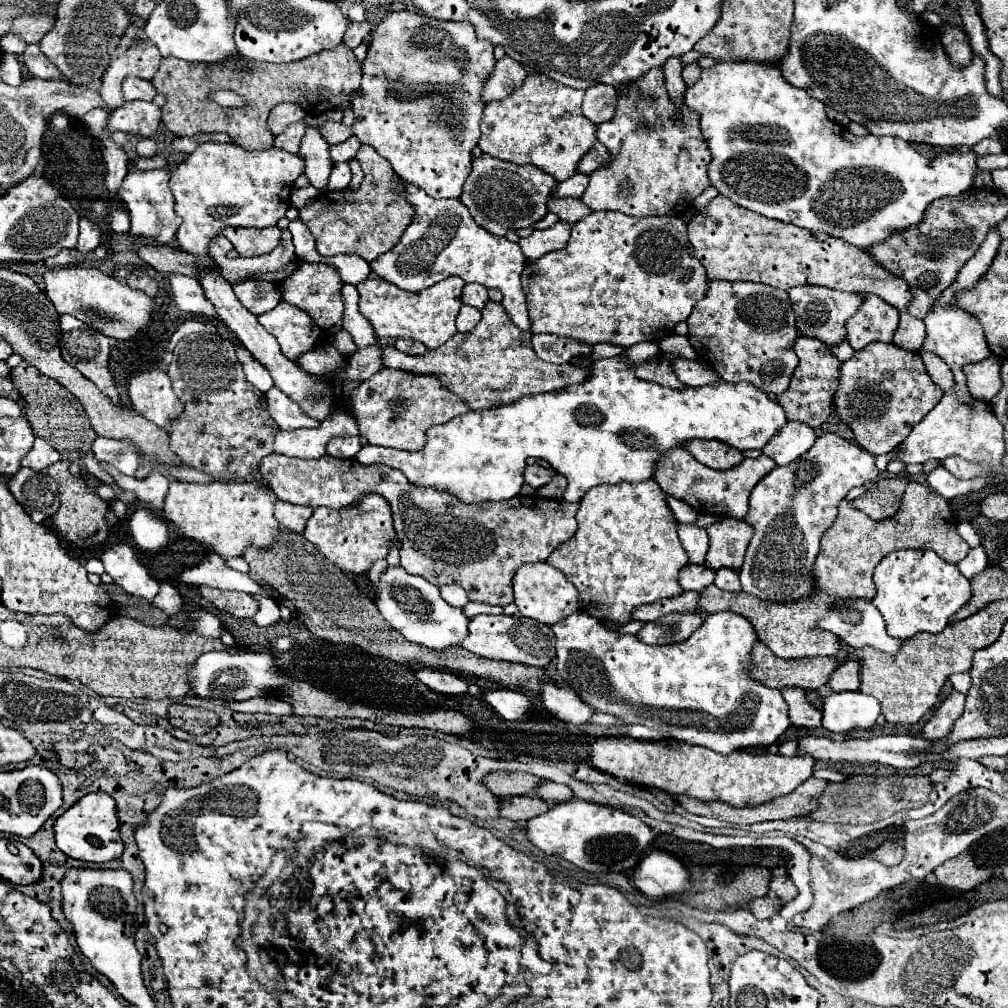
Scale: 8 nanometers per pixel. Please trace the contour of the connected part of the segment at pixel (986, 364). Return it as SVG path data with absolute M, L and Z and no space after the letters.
M987 357L979 363L965 365L963 373L967 377L967 387L973 397L981 401L991 401L1001 389L1001 363L997 357Z

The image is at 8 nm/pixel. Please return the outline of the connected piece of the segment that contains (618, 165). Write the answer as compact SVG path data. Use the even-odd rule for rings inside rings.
M651 69L645 77L627 83L623 93L619 93L617 109L611 121L597 125L597 139L609 149L611 161L601 165L591 173L589 187L583 193L585 205L593 211L621 211L631 217L651 217L651 215L673 215L683 217L687 209L693 207L693 201L703 193L711 181L707 177L707 167L711 161L709 147L699 127L699 117L685 103L675 105L667 93L663 69Z

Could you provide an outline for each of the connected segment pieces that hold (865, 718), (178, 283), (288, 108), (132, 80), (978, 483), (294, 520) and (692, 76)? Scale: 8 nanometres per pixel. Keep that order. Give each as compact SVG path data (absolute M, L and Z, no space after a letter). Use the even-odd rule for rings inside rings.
M861 691L831 693L823 703L823 727L831 733L871 729L879 713L879 703L871 695Z
M173 273L169 277L169 283L171 283L171 297L181 311L199 313L199 315L215 315L215 309L205 299L205 293L197 279Z
M281 103L281 105L273 107L267 123L269 123L269 129L273 131L273 135L277 136L289 123L302 121L306 115L306 111L297 103Z
M125 77L123 81L123 99L125 101L135 101L135 99L141 99L141 101L153 101L155 97L155 87L151 85L151 81L145 81L145 79L139 79L139 77Z
M937 467L935 471L929 473L929 485L935 493L939 493L941 497L945 499L953 499L953 497L959 497L961 495L967 495L971 491L981 491L985 487L985 479L983 477L977 477L977 479L969 479L969 481L963 481L963 479L957 479L953 477L945 467Z
M279 501L275 505L275 517L277 517L279 525L293 533L303 533L305 523L311 517L311 513L313 513L313 509L309 509L309 507L299 507L299 505L283 503L283 501Z
M691 63L691 65L687 65L687 67L683 69L683 81L685 81L685 85L687 85L687 87L695 85L699 75L701 75L701 67L699 67L697 63Z

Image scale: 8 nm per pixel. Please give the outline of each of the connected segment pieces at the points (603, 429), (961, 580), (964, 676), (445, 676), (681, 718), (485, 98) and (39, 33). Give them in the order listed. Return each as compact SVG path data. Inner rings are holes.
M657 343L633 345L619 357L595 361L591 377L579 385L569 385L559 391L523 397L509 405L485 411L469 411L461 417L455 417L449 423L435 425L427 431L427 445L415 453L391 447L365 445L361 447L355 459L363 465L381 463L399 469L413 485L447 489L463 503L503 501L517 497L524 484L523 473L527 466L527 457L547 459L559 475L567 477L568 485L562 498L575 503L581 501L581 497L595 485L617 485L623 481L639 483L641 479L653 479L657 461L669 449L681 447L691 439L717 439L739 451L763 449L771 441L771 437L775 437L775 433L787 423L781 405L771 401L765 393L759 393L759 389L749 383L733 385L721 381L717 385L687 387L683 391L675 391L657 383L637 379L635 371L625 365L625 359L639 363L649 361L657 351Z
M917 549L917 551L893 551L877 565L873 575L877 595L873 597L873 605L879 609L887 623L887 633L897 639L909 639L919 631L925 633L939 633L949 623L949 617L957 613L971 597L971 583L967 577L963 577L957 569L957 565L943 561L935 551L929 549Z
M955 673L955 675L951 675L949 679L951 679L953 687L955 687L957 691L961 691L961 693L967 693L969 687L971 687L971 675L969 675L969 673Z
M419 669L417 679L433 689L436 693L444 695L464 695L468 691L468 684L455 673L449 671L435 671L435 669Z
M583 611L565 617L557 625L551 625L551 629L555 633L557 649L555 667L563 681L567 681L595 711L611 713L629 725L641 723L649 729L663 731L673 739L709 747L721 755L747 747L769 747L791 727L781 691L759 685L745 675L745 665L749 663L751 645L757 641L757 633L745 617L733 611L707 615L703 625L679 645L645 645L635 635L605 629L601 621Z
M505 55L503 59L497 61L493 73L485 81L481 91L481 101L491 103L495 99L503 99L511 95L525 81L525 77L527 77L527 71L521 67L521 63Z
M21 15L13 19L9 33L17 35L25 43L39 43L45 37L45 33L51 31L53 25L55 17L49 15Z

